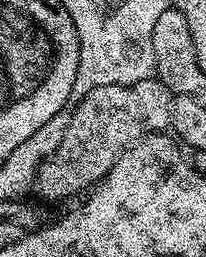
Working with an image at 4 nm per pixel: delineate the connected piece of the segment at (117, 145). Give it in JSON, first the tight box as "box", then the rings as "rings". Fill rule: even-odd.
{"box":[34,78,174,202],"rings":[[[149,78],[133,84],[115,84],[114,86],[98,86],[90,90],[80,99],[80,104],[72,112],[70,126],[54,154],[50,154],[40,164],[36,171],[34,192],[37,192],[47,202],[57,202],[60,198],[77,195],[78,189],[84,187],[89,181],[97,181],[104,178],[109,170],[118,162],[120,155],[143,140],[145,136],[160,134],[171,125],[172,101],[174,94],[159,78]]]}

